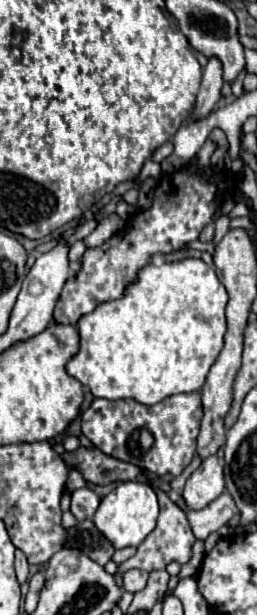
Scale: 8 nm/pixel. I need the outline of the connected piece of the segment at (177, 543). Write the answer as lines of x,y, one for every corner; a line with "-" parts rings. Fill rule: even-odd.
156,490
156,496
158,496
158,504
160,504
160,516
158,516
158,524
156,528
146,536
146,540
136,548
136,554
132,558
128,558
126,562
122,562
118,566
118,572
114,574
114,580
118,582
118,586
122,588
122,574
126,574
128,570
132,568
144,568
146,572
152,572
152,570
160,570
160,568
166,568
168,562
180,562
180,564
186,564
192,556
192,544
196,542
194,534
192,534
192,528
188,524
188,518
184,514
184,510
174,504
168,494
164,490

